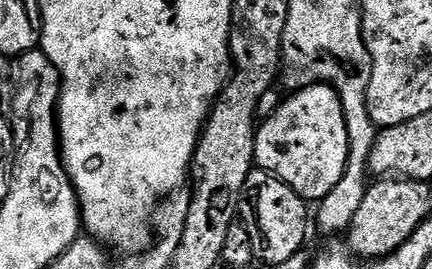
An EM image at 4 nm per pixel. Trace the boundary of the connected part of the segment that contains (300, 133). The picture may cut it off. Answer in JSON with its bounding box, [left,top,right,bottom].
[256,85,347,204]

